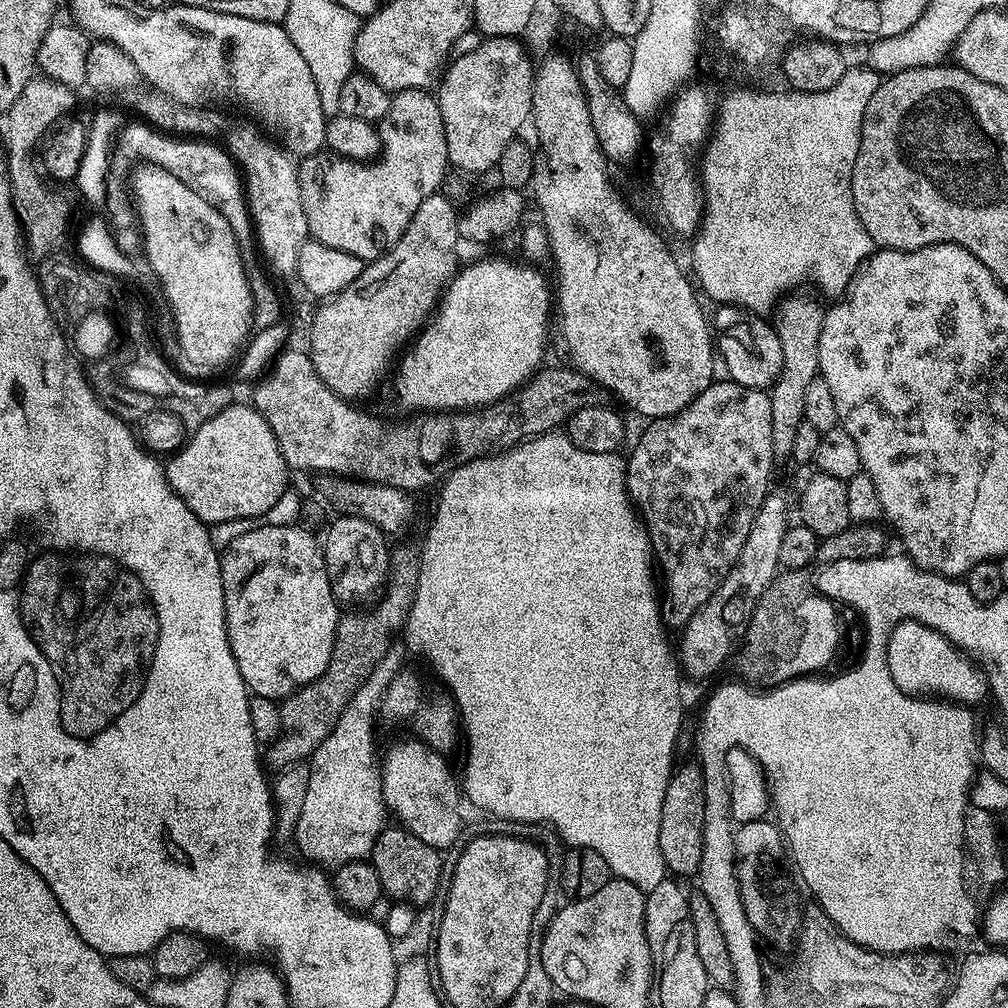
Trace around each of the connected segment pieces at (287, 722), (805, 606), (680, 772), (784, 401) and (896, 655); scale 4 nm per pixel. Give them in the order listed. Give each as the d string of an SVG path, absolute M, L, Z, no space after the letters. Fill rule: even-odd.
M393 547L390 552L390 575L386 580L388 589L384 592L384 597L373 606L369 612L347 612L341 615L338 626L336 627L336 645L332 648L332 657L326 666L324 673L319 678L305 684L304 687L296 689L290 696L284 697L280 704L280 727L282 729L279 736L267 745L268 756L266 752L266 764L269 769L283 770L289 765L298 764L307 761L322 741L327 738L335 723L338 722L339 715L343 708L350 702L351 696L364 682L374 666L377 666L379 660L388 648L390 637L399 633L408 620L408 611L416 597L416 587L418 586L418 574L420 573L420 554L414 547L396 548Z
M784 570L768 585L762 598L754 606L744 635L734 652L736 672L743 683L756 690L771 690L780 685L795 682L801 678L820 674L824 667L836 656L836 646L840 642L840 620L836 617L837 605L816 591L813 573L808 570Z
M699 759L688 760L671 773L662 799L662 814L658 841L669 873L677 877L699 873L704 849L704 823L706 822L706 778Z
M787 299L775 313L774 327L778 338L782 342L782 370L778 374L775 384L770 389L770 426L772 427L772 445L777 458L791 457L794 450L794 434L798 434L798 426L804 423L804 407L806 406L806 390L810 382L820 371L818 366L818 334L822 334L822 322L825 309L819 308L812 300Z
M916 620L896 624L887 642L887 665L894 684L903 693L917 698L932 698L932 690L948 690L950 700L964 706L976 706L987 695L987 679L945 636Z

